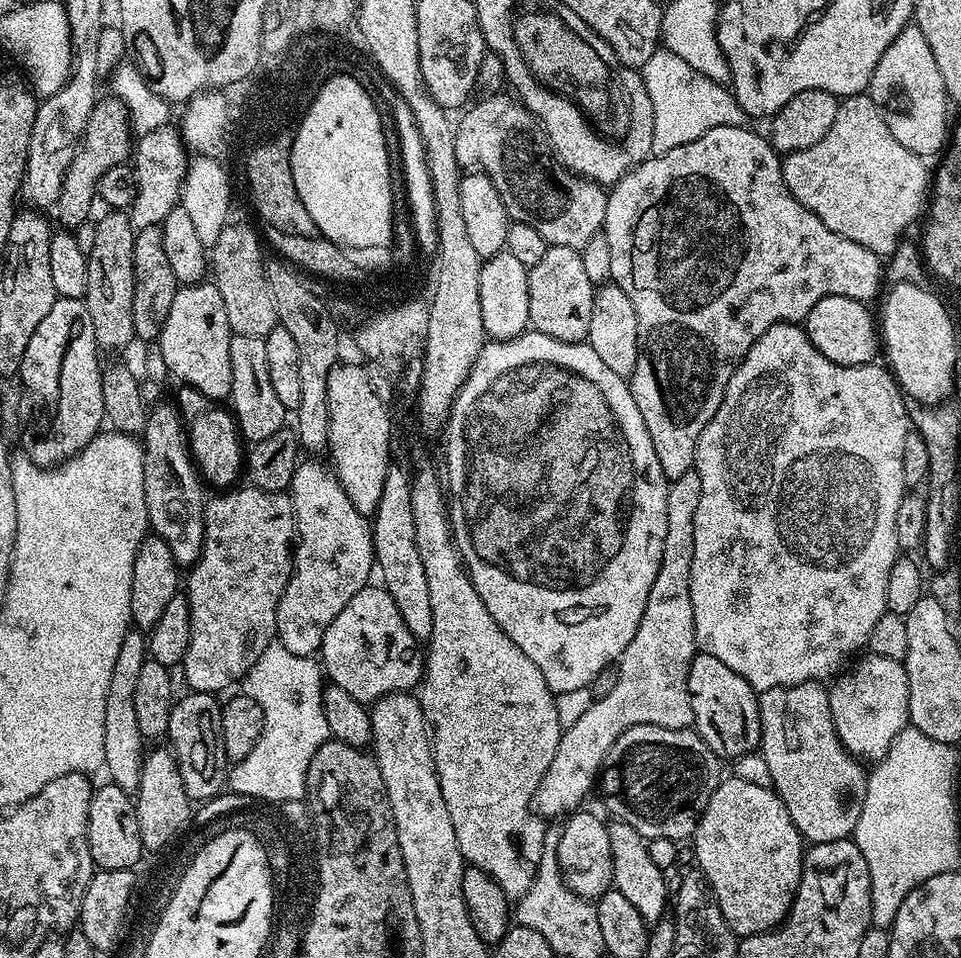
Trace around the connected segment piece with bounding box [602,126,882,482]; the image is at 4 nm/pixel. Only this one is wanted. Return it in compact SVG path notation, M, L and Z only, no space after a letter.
M714 126L714 130L706 130L706 134L694 138L694 142L676 144L674 150L649 155L636 168L631 168L617 184L611 185L602 233L610 246L611 283L618 285L626 298L634 302L634 314L638 314L637 345L640 353L630 377L632 397L642 414L642 422L646 422L646 430L650 430L650 442L654 442L654 454L658 454L662 474L670 482L693 471L698 438L702 430L706 430L710 418L714 418L726 394L726 386L736 373L736 365L744 359L750 346L754 346L754 342L770 330L770 326L807 321L812 307L822 302L824 296L845 296L872 302L880 288L881 257L858 246L858 242L850 242L850 238L842 238L842 234L834 234L834 230L827 228L818 214L806 210L806 206L802 206L802 202L798 202L786 186L782 160L776 149L765 137L763 140L758 133L751 132L748 126Z

